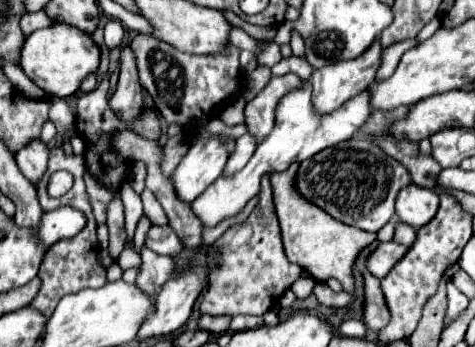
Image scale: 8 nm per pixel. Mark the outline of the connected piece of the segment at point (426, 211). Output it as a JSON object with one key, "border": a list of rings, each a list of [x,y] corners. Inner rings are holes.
{"border":[[[409,184],[399,190],[395,200],[395,212],[401,222],[417,228],[425,226],[439,208],[439,196],[433,190],[425,190],[417,184]]]}

